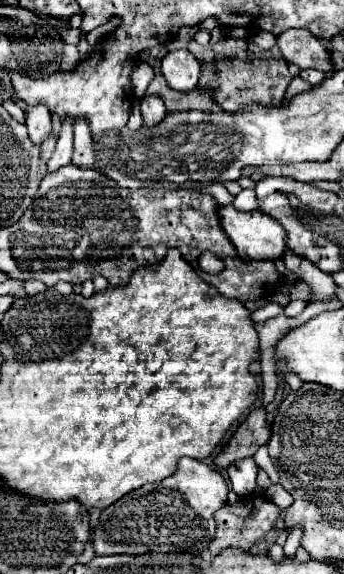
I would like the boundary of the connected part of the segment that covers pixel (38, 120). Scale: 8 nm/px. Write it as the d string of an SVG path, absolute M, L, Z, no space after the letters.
M29 106L25 112L29 138L33 144L41 144L51 134L51 114L45 106Z

